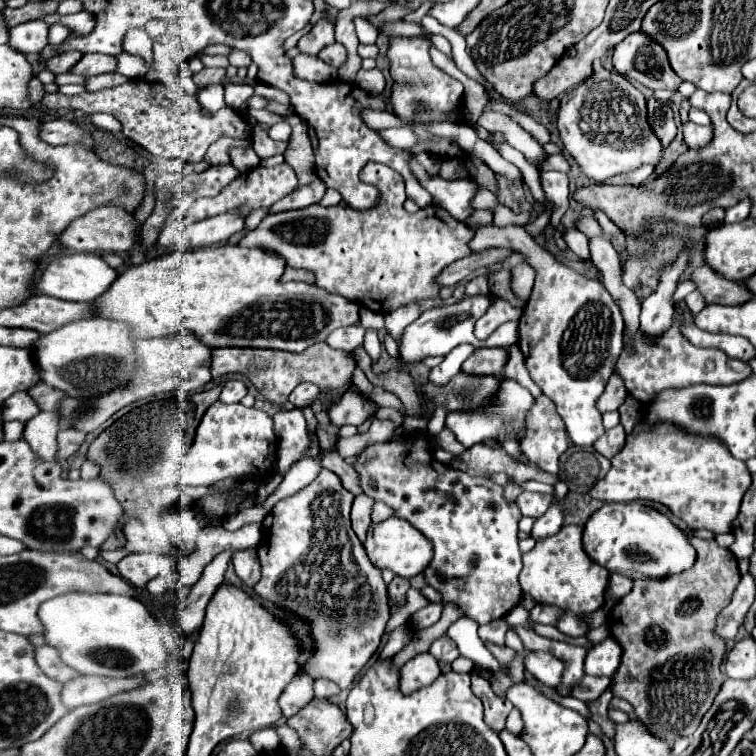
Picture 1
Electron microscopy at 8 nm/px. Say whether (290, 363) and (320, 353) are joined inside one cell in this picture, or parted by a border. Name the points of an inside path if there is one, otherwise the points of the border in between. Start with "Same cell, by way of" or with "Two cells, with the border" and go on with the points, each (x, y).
Same cell, by way of (305, 358)

